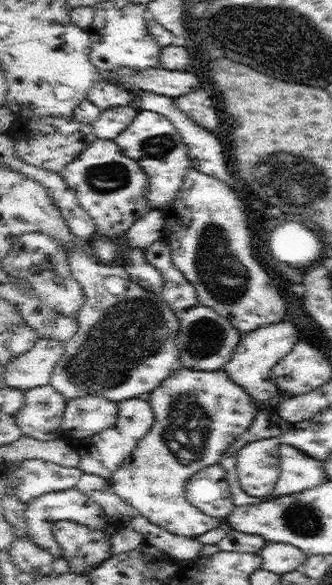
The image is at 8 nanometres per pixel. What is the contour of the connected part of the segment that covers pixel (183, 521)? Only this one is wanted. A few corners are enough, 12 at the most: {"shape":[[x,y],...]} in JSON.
{"shape":[[181,366],[110,480],[160,527],[229,519],[188,500],[260,413],[226,369]]}

